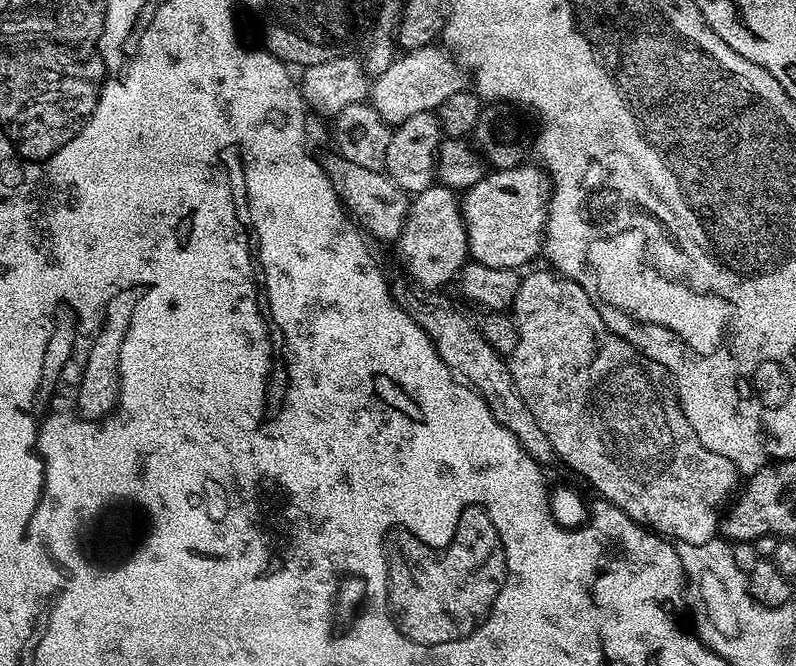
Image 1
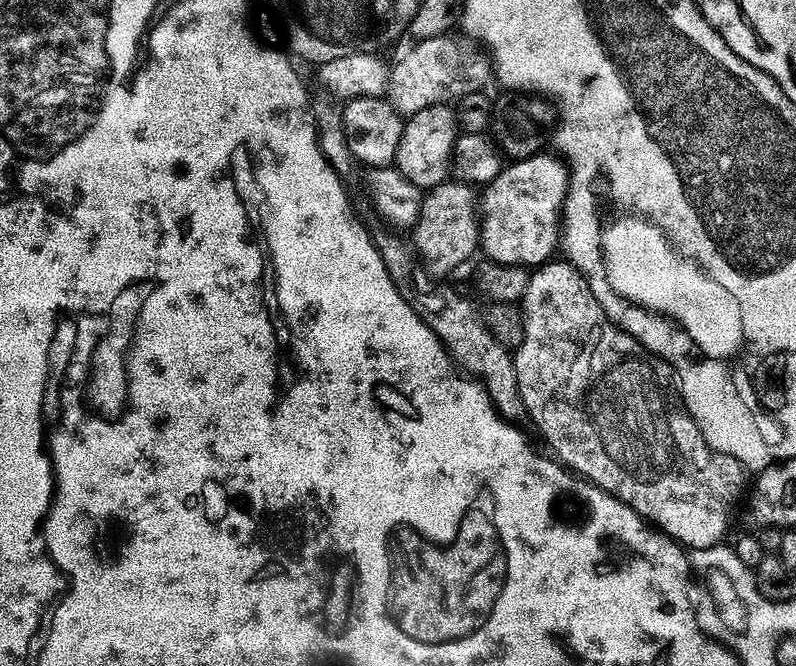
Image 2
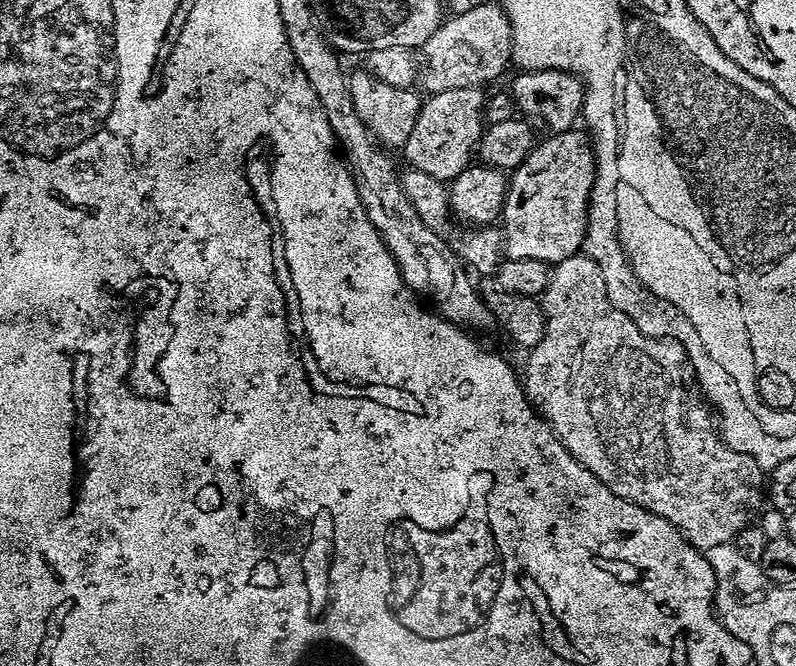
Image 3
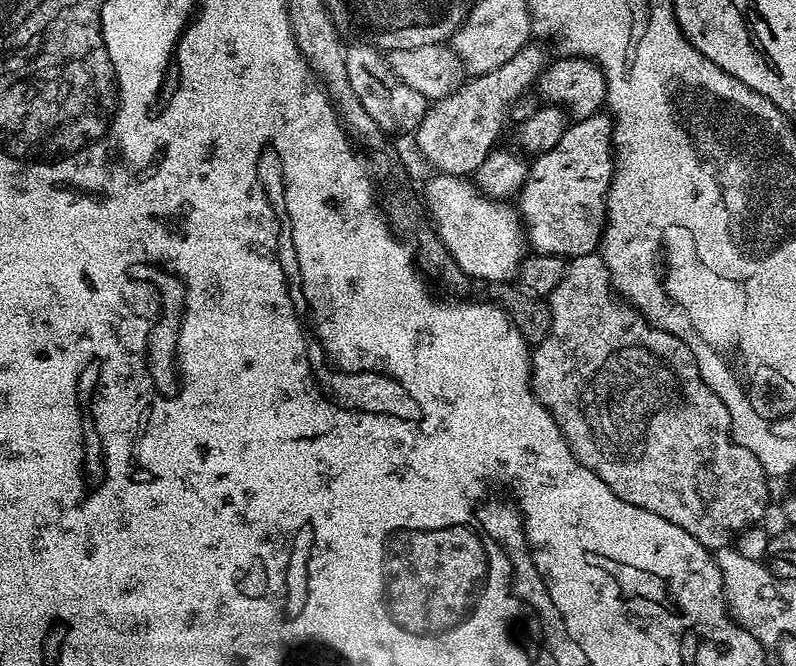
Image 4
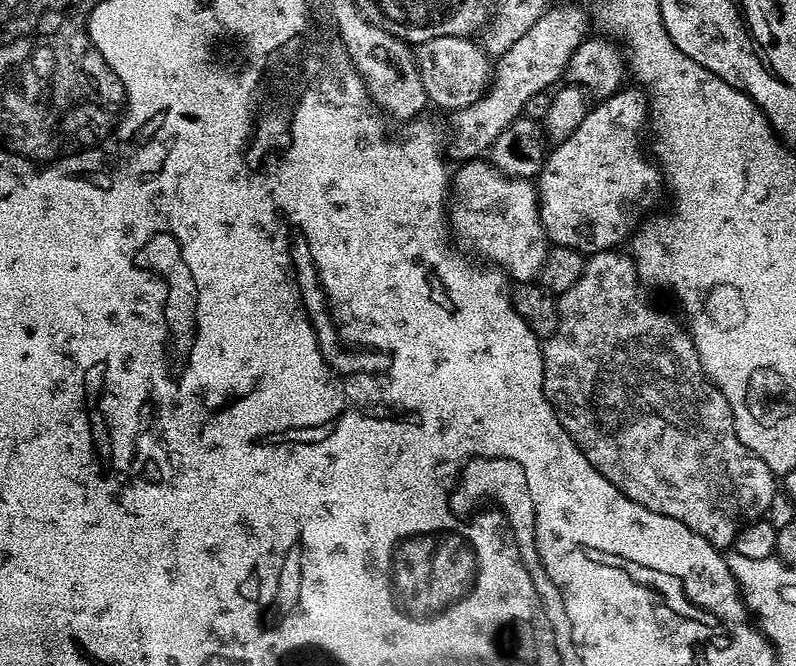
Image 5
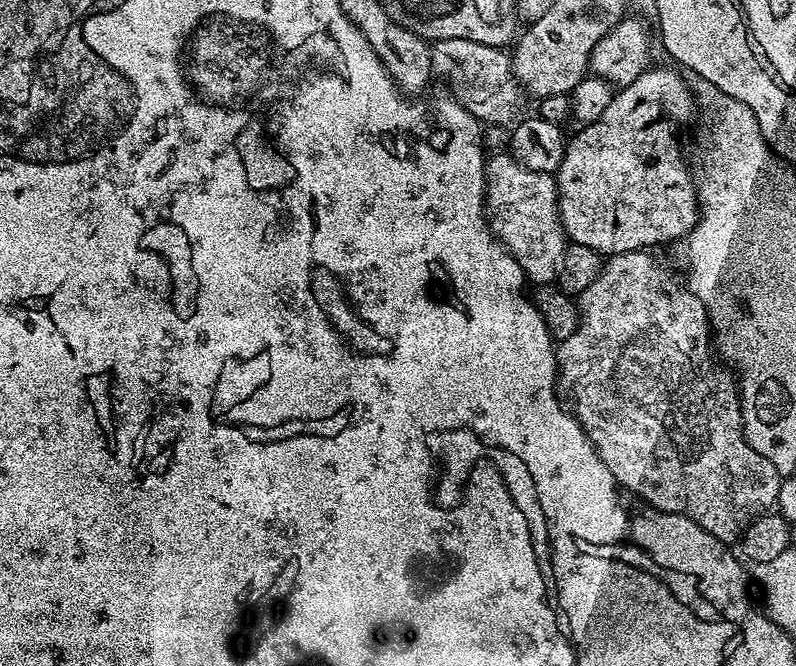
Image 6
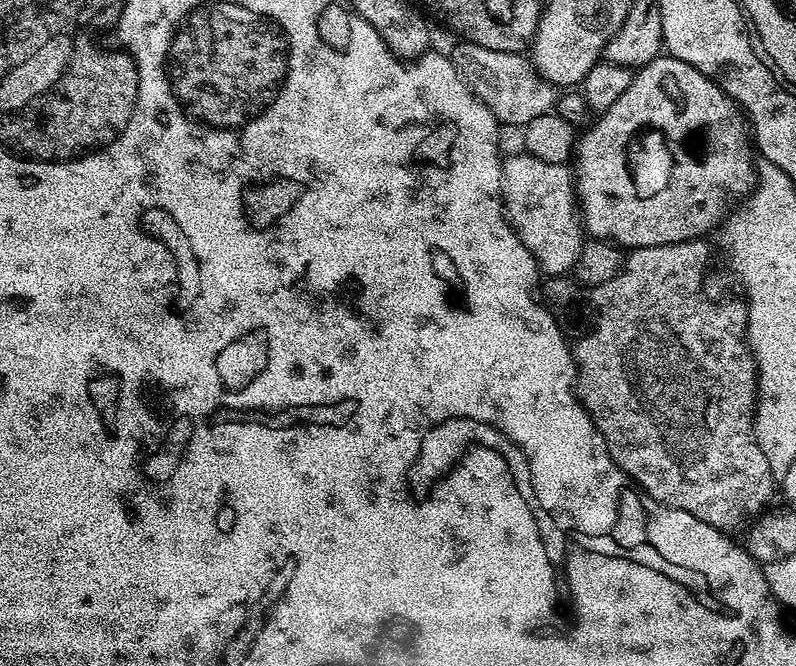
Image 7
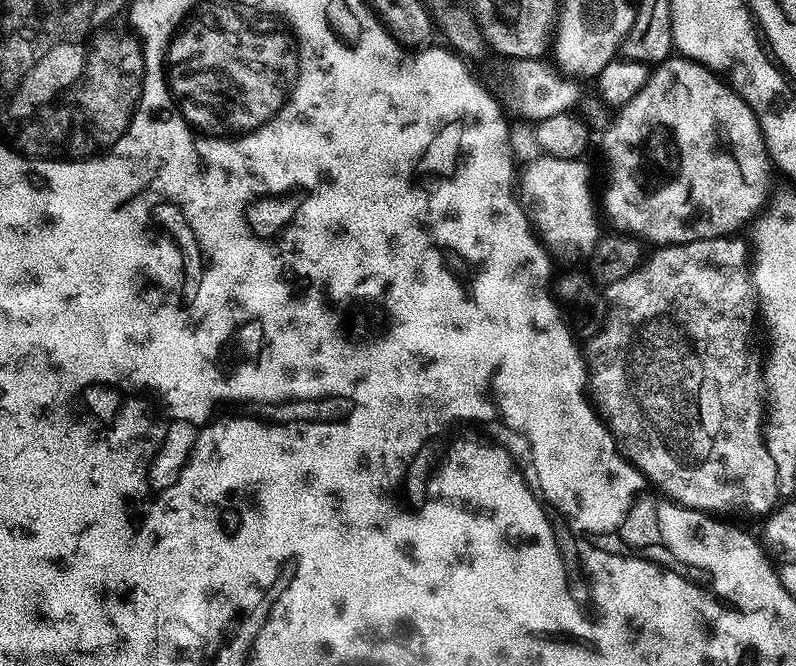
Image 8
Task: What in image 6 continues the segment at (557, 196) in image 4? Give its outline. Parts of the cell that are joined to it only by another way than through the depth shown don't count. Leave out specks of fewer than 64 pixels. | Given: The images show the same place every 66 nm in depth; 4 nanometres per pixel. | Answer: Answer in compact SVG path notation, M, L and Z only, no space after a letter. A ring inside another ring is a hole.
M649 67L647 72L644 72L638 78L634 78L634 82L630 82L630 86L619 89L619 91L613 95L610 106L606 106L606 110L602 113L602 118L598 118L594 122L583 125L583 127L579 129L580 133L578 133L573 140L571 137L571 139L565 143L562 166L554 175L556 177L558 203L560 205L560 221L564 227L565 237L567 237L571 243L577 244L578 246L590 246L590 250L594 250L600 253L601 257L607 258L614 254L652 250L655 249L655 244L666 244L670 240L680 239L681 241L692 231L698 219L696 186L693 173L690 171L690 164L684 161L684 152L680 149L680 128L686 127L691 120L693 123L698 109L696 107L696 98L690 84L687 84L687 82L679 76L681 73L677 71L675 67L672 68Z

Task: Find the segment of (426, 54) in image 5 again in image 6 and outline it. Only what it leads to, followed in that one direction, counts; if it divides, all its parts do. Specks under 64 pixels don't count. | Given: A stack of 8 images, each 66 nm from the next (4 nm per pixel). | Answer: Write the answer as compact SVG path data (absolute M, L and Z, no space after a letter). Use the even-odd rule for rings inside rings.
M466 38L437 40L431 45L430 49L432 52L433 73L437 77L441 76L448 83L449 89L447 88L447 91L459 104L463 104L465 110L470 114L474 114L477 120L485 125L508 123L508 125L511 125L521 115L519 112L524 108L526 93L516 75L512 73L512 57L505 49L482 46L482 42L470 42Z

